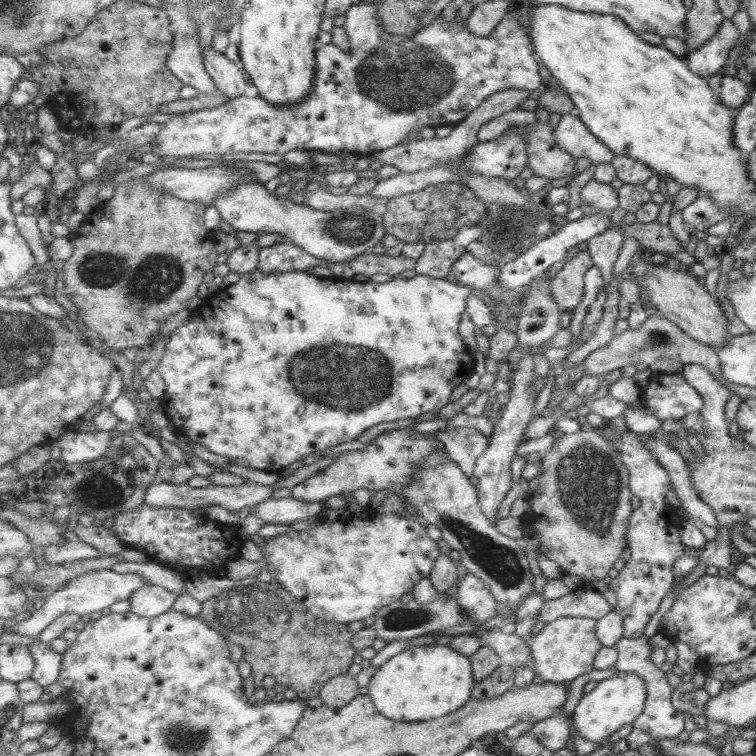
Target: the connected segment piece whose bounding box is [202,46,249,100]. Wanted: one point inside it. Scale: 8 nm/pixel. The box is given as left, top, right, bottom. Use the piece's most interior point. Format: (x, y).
(229, 77)

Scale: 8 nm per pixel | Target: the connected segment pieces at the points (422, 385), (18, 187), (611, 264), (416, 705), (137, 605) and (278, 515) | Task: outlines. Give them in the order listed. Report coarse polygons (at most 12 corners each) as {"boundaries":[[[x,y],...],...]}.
{"boundaries":[[[242,274],[169,334],[181,438],[276,471],[449,404],[475,287]],[[33,152],[23,155],[28,170],[11,186],[11,200],[55,183]],[[611,226],[583,247],[601,268],[606,285],[625,240],[624,230]],[[406,648],[368,694],[392,720],[434,721],[472,698],[469,657]],[[159,585],[133,592],[133,613],[153,618],[173,609],[177,595]],[[265,499],[251,514],[265,524],[319,518],[320,502]]]}

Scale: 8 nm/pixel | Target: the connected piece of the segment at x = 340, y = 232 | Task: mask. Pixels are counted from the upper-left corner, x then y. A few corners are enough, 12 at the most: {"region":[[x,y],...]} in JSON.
{"region":[[244,176],[216,198],[237,231],[277,234],[325,262],[370,253],[383,211],[327,212]]}

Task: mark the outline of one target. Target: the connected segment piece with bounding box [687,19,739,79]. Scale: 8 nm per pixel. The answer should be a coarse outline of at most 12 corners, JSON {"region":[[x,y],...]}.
{"region":[[730,19],[687,55],[699,78],[715,75],[739,41]]}

